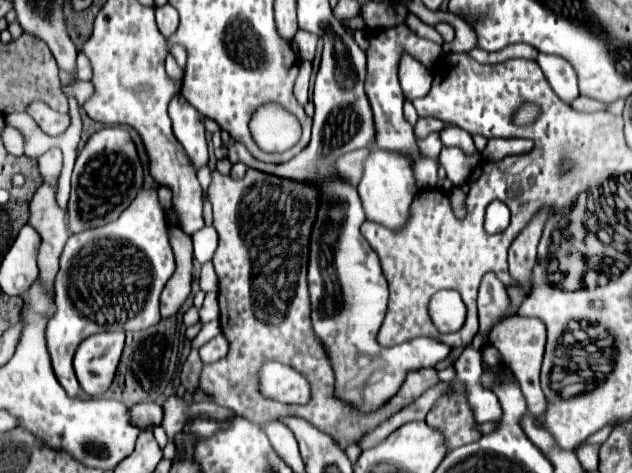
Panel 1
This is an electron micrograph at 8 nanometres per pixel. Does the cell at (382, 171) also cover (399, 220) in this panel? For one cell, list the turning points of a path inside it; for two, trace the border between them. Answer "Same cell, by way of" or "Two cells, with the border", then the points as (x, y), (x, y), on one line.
Same cell, by way of (384, 196)

